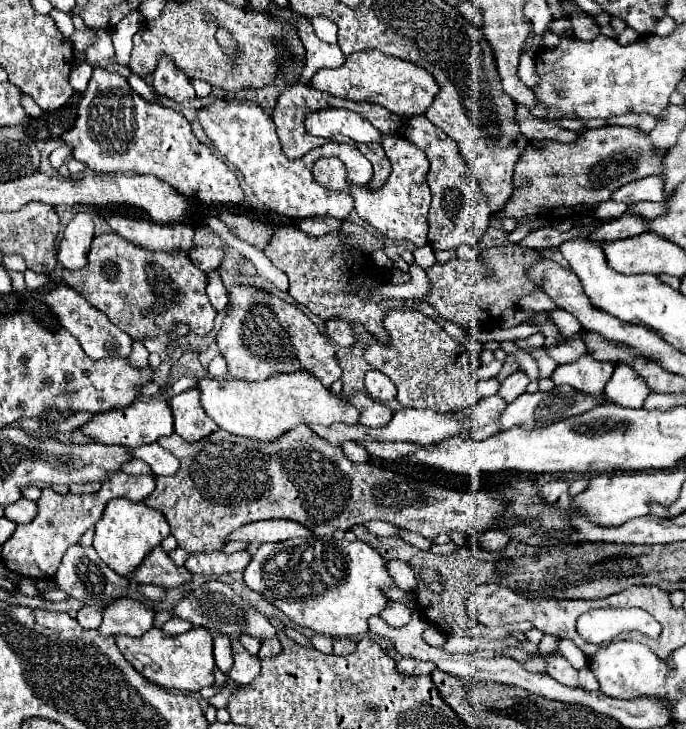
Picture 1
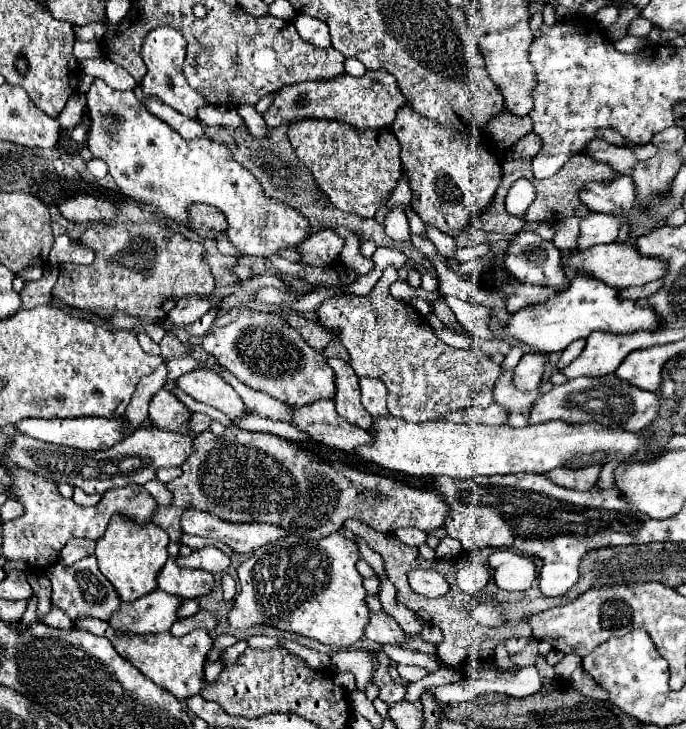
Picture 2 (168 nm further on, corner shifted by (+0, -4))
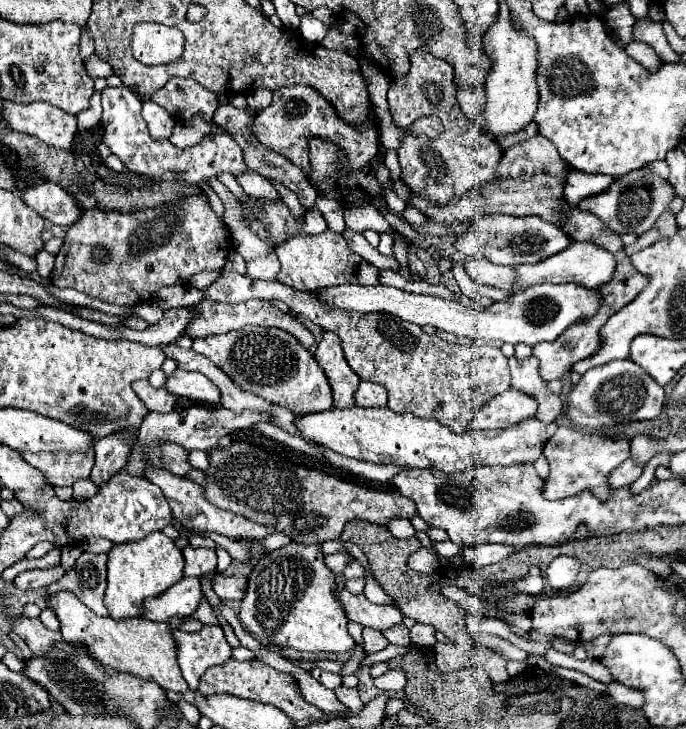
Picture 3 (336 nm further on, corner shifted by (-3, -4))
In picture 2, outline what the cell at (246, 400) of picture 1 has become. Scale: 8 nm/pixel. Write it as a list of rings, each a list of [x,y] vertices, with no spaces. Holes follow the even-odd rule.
[[[192,370],[178,378],[178,386],[198,402],[222,410],[232,422],[246,416],[246,406],[236,390],[212,370]]]

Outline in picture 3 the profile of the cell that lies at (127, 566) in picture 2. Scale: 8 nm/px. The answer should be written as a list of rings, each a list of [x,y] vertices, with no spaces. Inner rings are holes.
[[[153,532],[139,542],[115,544],[109,552],[107,562],[107,590],[105,608],[115,620],[133,618],[143,614],[143,600],[155,598],[183,578],[183,554],[163,532]]]

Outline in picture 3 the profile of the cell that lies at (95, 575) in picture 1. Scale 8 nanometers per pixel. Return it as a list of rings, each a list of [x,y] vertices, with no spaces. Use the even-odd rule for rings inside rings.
[[[83,552],[75,566],[57,582],[53,588],[47,588],[47,592],[61,592],[71,590],[77,594],[77,598],[91,608],[95,614],[105,616],[107,608],[103,606],[103,594],[107,586],[107,554],[93,554]]]

